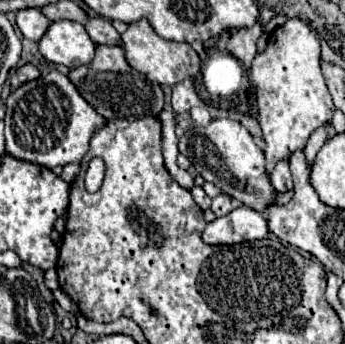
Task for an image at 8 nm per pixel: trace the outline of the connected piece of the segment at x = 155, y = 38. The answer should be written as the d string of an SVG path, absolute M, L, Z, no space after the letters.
M140 19L132 25L128 25L128 29L122 33L122 41L124 41L124 51L126 51L128 63L134 69L138 69L152 83L176 85L188 77L194 77L200 71L202 61L200 61L198 53L188 43L174 43L174 41L166 41L160 35L156 35L156 31L148 23L148 19Z

